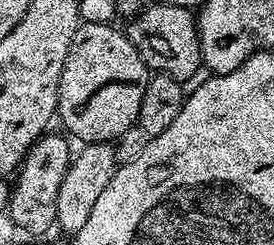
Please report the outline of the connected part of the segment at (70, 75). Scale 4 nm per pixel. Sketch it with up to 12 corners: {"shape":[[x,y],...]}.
{"shape":[[79,23],[57,119],[83,145],[135,127],[152,75],[125,31]]}

